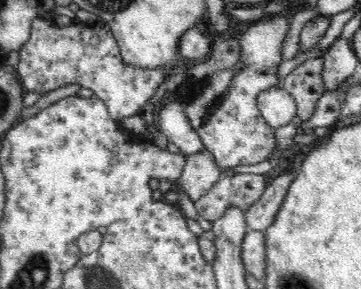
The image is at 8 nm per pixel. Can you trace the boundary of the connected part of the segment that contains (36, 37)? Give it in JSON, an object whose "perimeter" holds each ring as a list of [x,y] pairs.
{"perimeter":[[[51,16],[35,18],[31,22],[29,40],[19,48],[19,56],[16,75],[25,92],[44,95],[66,84],[79,84],[105,102],[111,117],[118,120],[141,115],[165,78],[163,68],[143,68],[123,63],[111,29],[99,20],[94,25],[86,25],[76,19],[72,20],[72,25],[60,27]]]}

